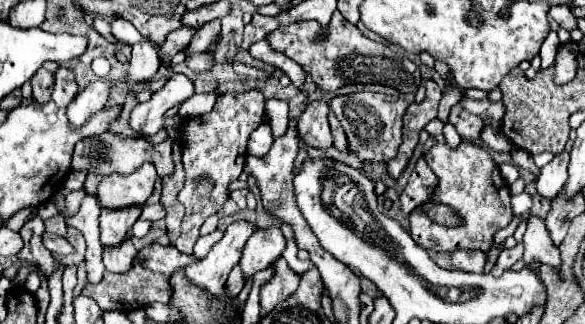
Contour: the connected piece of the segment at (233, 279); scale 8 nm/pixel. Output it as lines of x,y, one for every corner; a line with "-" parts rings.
235,265
233,267
233,273
229,275
229,281
227,281
227,287
229,287
229,293
235,297
241,289
243,289
243,283
245,281
245,277
243,277
243,269
241,269
241,265

